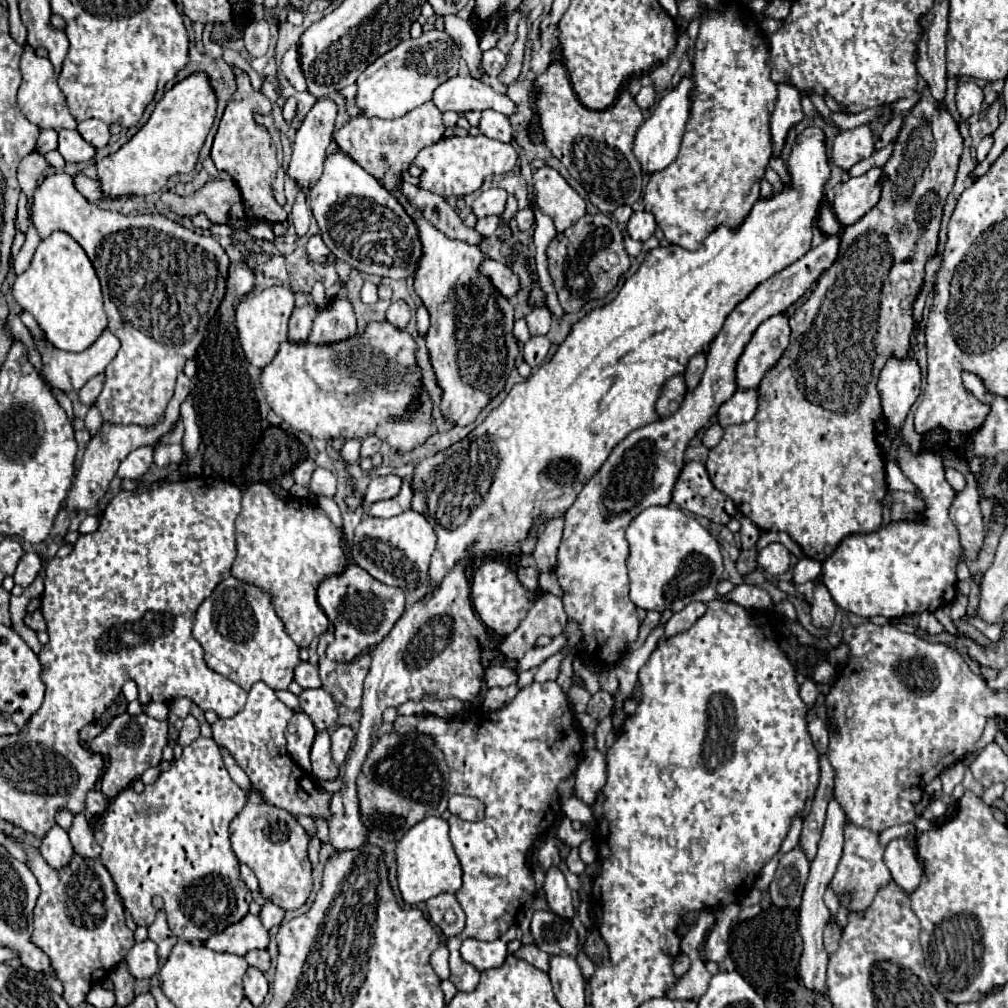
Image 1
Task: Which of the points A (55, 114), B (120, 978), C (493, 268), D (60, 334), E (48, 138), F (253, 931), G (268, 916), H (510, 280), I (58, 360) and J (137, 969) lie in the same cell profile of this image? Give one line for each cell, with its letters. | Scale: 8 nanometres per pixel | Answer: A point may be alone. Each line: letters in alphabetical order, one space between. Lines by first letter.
A
B
C H
D
E
F
G
I
J

